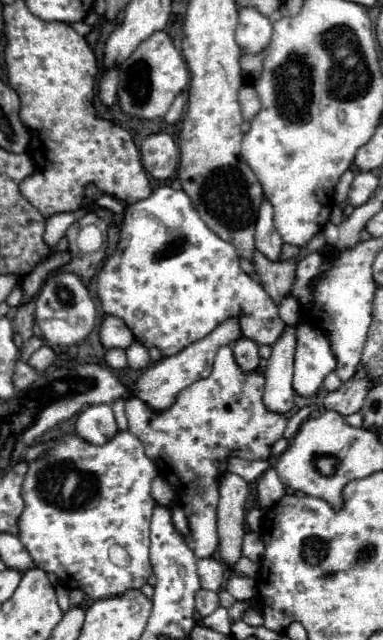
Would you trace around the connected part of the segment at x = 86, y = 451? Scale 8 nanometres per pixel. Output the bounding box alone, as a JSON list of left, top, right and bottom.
[18,431,158,601]

